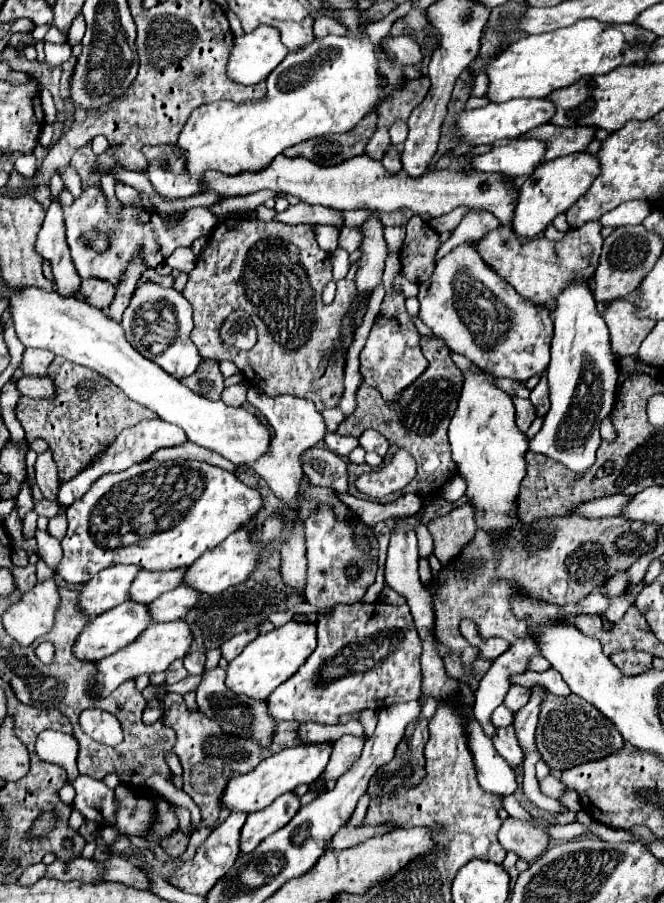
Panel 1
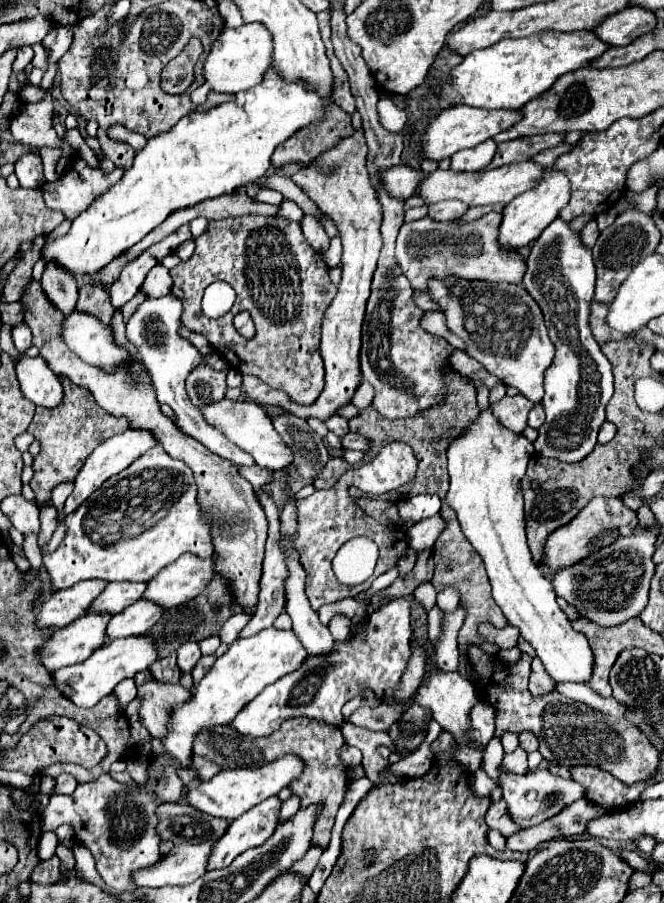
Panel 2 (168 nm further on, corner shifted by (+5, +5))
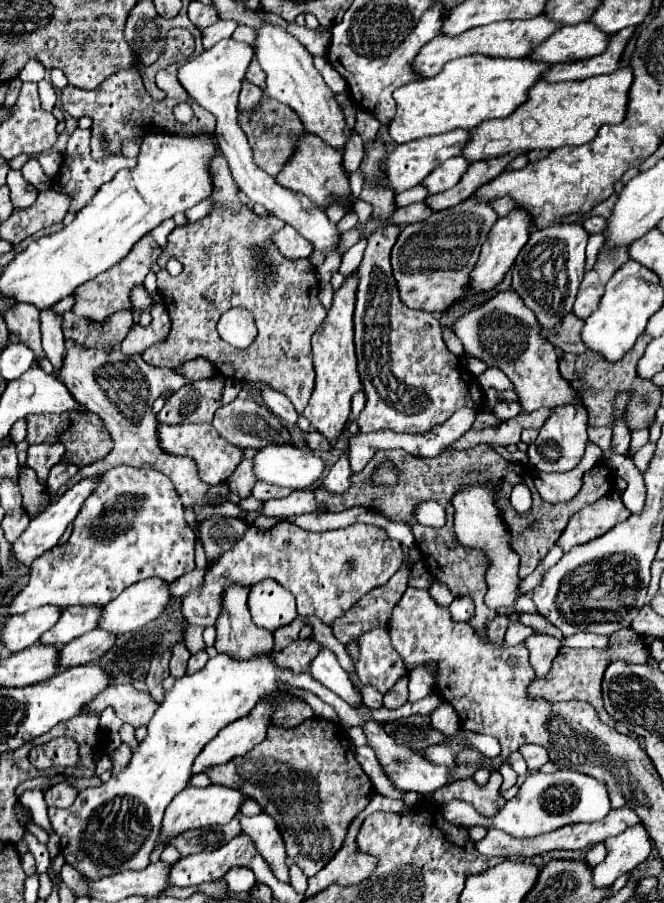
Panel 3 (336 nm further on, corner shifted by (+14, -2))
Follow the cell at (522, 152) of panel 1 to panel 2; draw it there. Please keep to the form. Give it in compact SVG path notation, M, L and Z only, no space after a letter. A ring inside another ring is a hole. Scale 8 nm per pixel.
M492 139L480 143L478 147L458 151L458 155L454 155L450 159L450 169L454 169L454 171L480 171L492 161L494 151L496 151L496 143Z

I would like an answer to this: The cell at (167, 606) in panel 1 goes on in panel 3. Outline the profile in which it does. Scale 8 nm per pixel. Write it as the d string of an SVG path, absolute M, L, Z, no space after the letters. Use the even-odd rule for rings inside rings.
M95 628L75 638L73 642L65 644L59 652L59 664L63 668L69 668L69 666L81 666L81 664L95 662L101 658L101 654L105 654L105 650L109 650L109 646L113 646L113 638L117 636L105 634L105 630Z

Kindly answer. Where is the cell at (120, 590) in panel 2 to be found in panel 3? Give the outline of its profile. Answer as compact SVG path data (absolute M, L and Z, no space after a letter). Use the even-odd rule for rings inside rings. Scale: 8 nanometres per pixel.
M69 606L59 618L59 622L41 636L43 644L53 644L53 646L63 646L77 636L95 630L97 628L97 618L101 618L103 606Z

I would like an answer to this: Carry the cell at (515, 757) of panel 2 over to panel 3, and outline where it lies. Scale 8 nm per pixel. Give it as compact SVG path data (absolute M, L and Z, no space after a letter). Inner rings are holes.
M493 772L487 786L477 786L473 780L457 780L451 786L443 786L441 790L429 794L429 798L437 804L449 802L449 794L457 794L457 798L473 804L473 808L483 814L485 818L491 818L501 808L501 796L499 788L503 784L503 778L499 772Z

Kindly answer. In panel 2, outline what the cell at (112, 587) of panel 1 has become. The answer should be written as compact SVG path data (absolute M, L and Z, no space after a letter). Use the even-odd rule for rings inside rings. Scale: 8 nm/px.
M76 583L66 591L56 591L42 603L42 609L36 613L36 627L60 629L76 621L90 605L90 599L102 591L102 587L106 587L106 583Z

